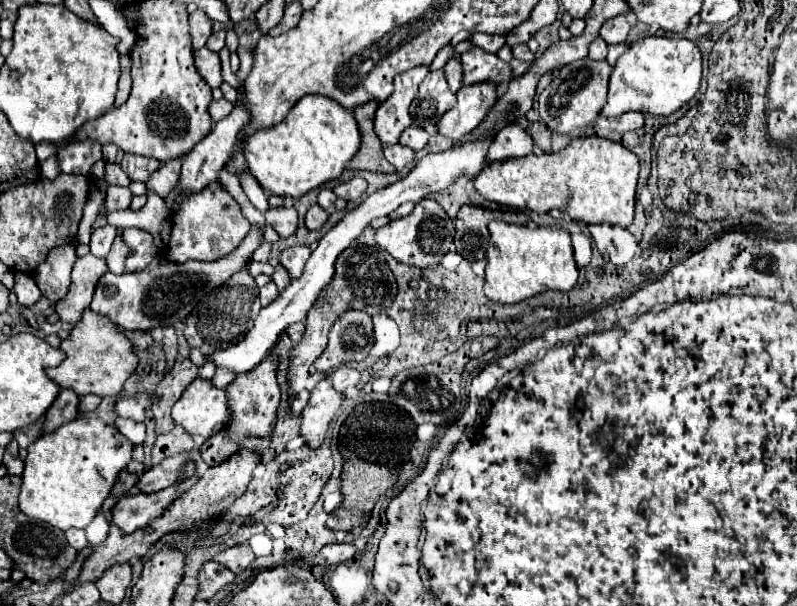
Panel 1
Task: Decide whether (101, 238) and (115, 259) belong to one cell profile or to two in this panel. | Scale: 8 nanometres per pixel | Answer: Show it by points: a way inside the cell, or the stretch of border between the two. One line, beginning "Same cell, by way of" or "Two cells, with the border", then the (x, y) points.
Two cells, with the border (105, 259), (108, 256), (110, 249), (112, 248), (112, 243), (114, 243), (114, 239), (117, 236)

